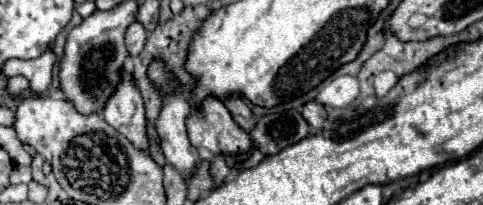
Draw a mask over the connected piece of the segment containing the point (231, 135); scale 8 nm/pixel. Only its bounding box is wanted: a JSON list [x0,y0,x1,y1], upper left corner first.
[186,97,254,155]

